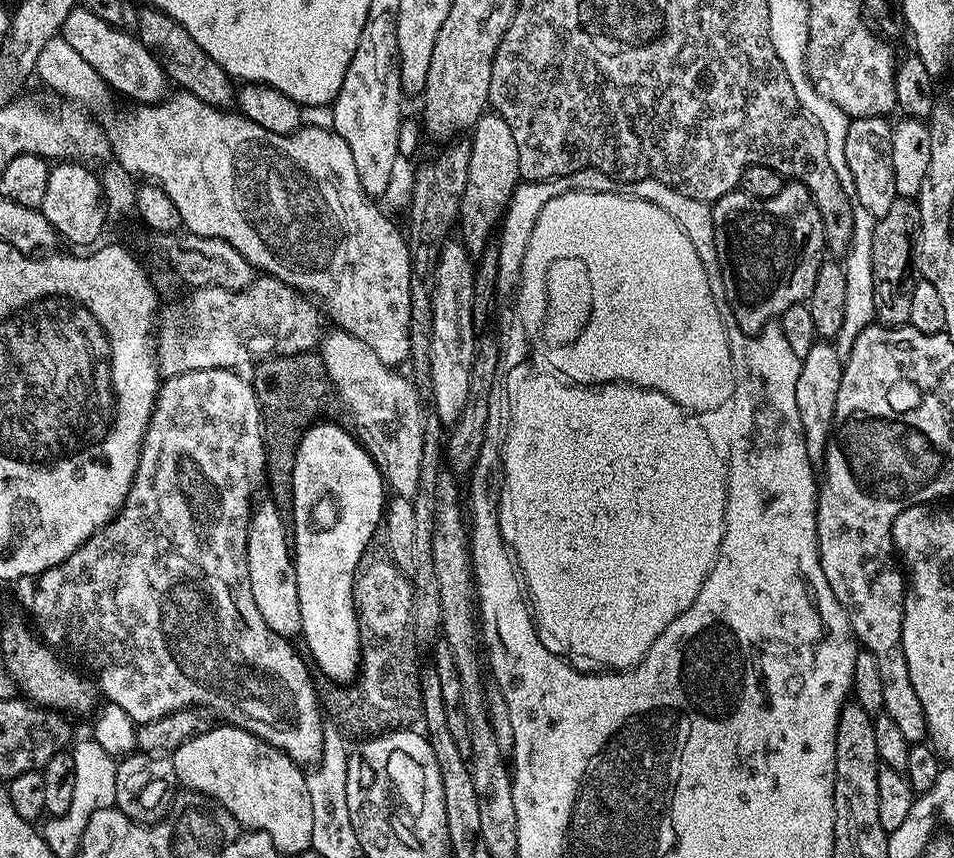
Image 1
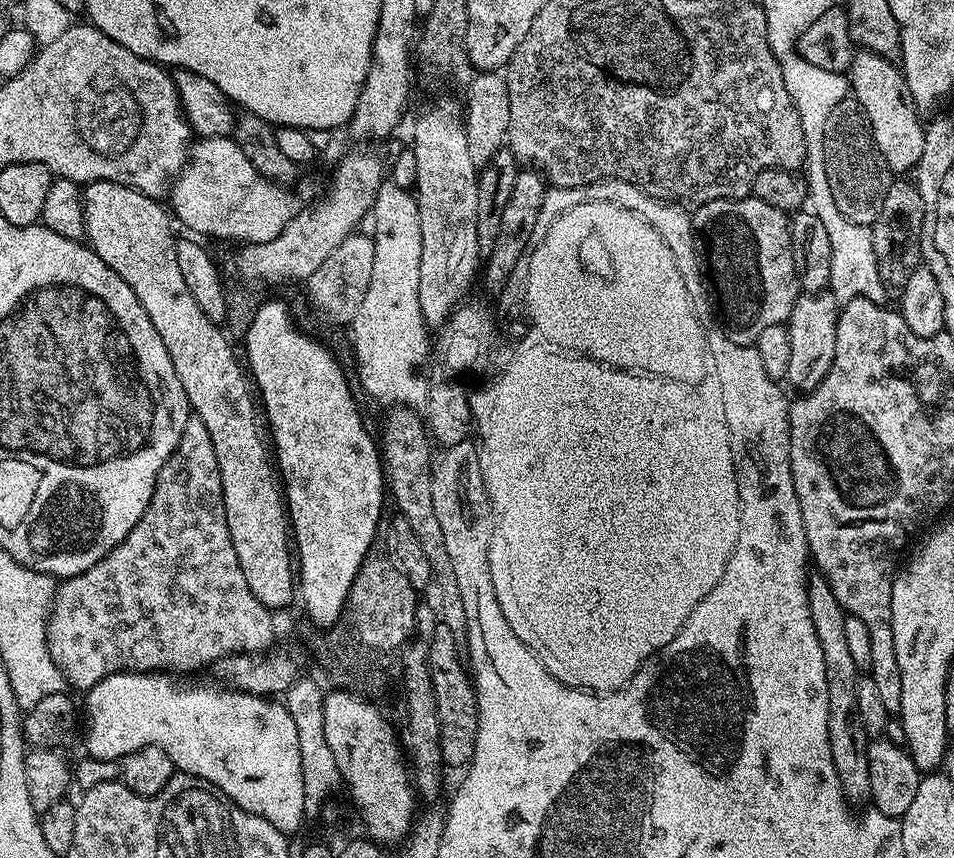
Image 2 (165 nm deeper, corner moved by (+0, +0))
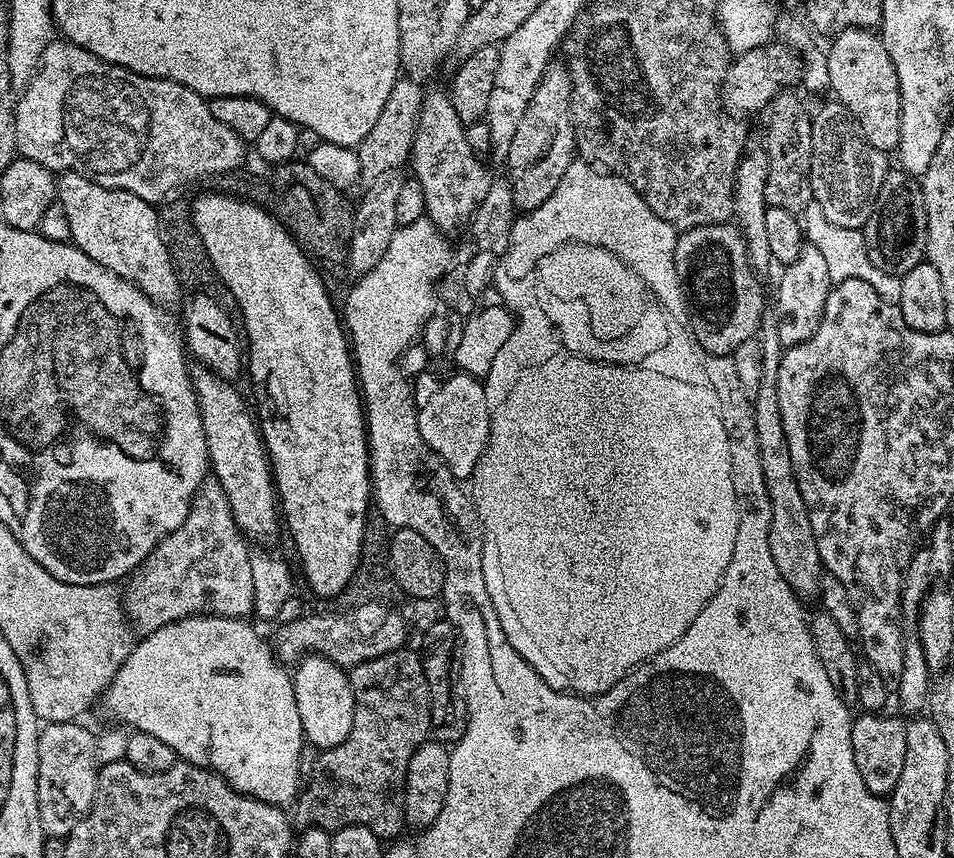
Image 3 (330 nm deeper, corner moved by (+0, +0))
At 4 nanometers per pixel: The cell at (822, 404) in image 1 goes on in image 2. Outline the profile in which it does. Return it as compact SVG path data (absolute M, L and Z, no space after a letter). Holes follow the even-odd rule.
M828 290L802 294L794 302L794 310L786 321L790 334L790 370L787 383L793 384L797 393L815 390L830 370L834 362L837 315L838 303Z

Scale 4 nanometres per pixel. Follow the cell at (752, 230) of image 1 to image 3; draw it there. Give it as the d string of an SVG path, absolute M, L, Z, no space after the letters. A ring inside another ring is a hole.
M735 223L683 229L676 238L674 262L687 296L686 311L690 318L690 326L694 330L694 338L698 338L698 342L710 355L731 356L738 350L738 346L742 346L742 342L753 339L759 333L765 319L764 292L756 285L756 276L752 273L755 272L753 265L748 262L748 247L744 241L744 233Z

